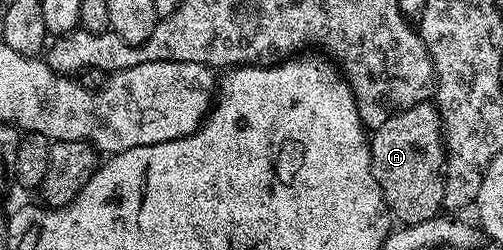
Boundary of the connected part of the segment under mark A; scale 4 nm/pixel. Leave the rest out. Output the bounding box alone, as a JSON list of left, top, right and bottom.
[371,104,444,225]

